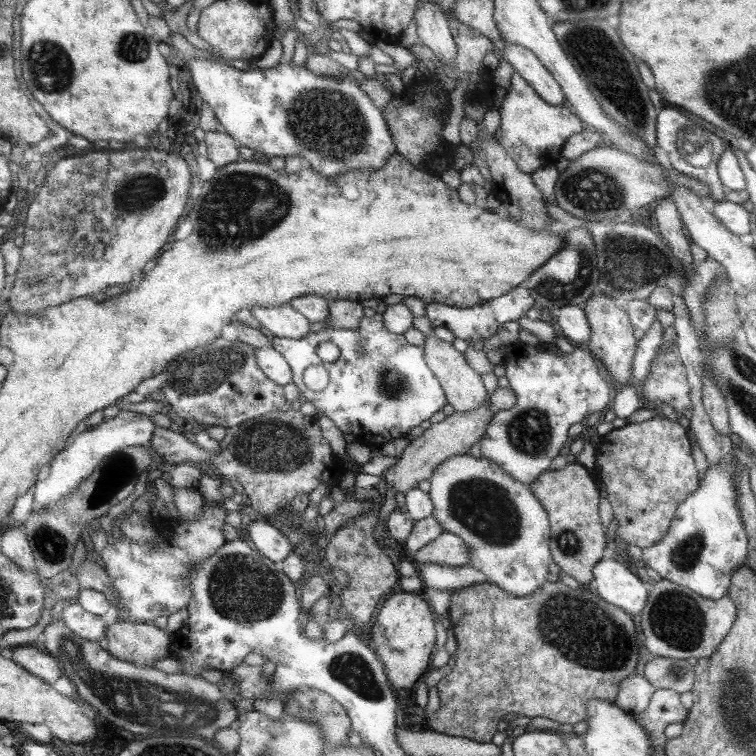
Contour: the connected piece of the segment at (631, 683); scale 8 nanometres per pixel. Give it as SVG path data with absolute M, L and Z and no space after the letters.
M632 674L620 683L613 703L623 711L638 714L647 708L656 689L649 684L648 680L645 680L645 677Z

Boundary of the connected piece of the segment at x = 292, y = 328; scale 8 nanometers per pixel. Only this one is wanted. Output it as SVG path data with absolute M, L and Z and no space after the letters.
M289 304L256 306L250 309L250 314L277 338L303 338L310 333L308 319Z

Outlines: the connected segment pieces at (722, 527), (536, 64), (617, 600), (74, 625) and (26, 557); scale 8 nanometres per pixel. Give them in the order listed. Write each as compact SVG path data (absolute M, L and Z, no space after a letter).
M717 462L713 466L708 466L701 478L700 489L695 490L677 505L676 515L668 532L655 545L641 550L640 565L652 568L661 578L671 580L673 584L683 586L702 598L718 600L727 596L731 585L731 574L739 569L739 564L746 562L745 556L747 556L746 531L744 524L741 523L740 510L736 502L737 492L733 471L735 468L729 462Z
M518 45L500 46L503 50L501 57L505 57L512 66L512 70L521 75L529 86L534 87L541 99L550 106L558 107L565 104L564 91L553 78L547 67L531 51Z
M612 558L596 562L591 589L605 602L621 606L621 610L629 610L629 614L639 614L647 604L653 586L649 586L637 570L631 570Z
M78 600L63 608L62 618L65 624L81 638L93 642L104 637L107 626L105 622L101 617L86 611Z
M7 525L1 536L1 551L16 562L21 570L29 574L39 573L32 546L24 529L16 525Z

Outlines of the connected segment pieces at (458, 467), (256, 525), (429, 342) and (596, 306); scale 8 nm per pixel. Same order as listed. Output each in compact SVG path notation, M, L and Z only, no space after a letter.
M468 453L450 457L438 465L429 483L431 485L427 495L432 499L433 519L438 521L443 531L457 535L464 541L469 549L469 565L480 570L487 582L517 598L532 594L544 585L547 574L550 574L547 572L550 529L547 514L536 496L529 492L529 485L505 474L495 462L482 457L473 458Z
M265 521L249 522L243 532L244 539L250 543L251 547L265 558L269 558L271 562L281 562L291 552L289 542Z
M431 332L426 335L425 342L421 346L427 365L432 373L444 387L444 394L448 397L448 403L454 408L454 412L467 412L479 408L488 398L485 387L481 382L480 374L477 374L467 363L465 357L456 351L451 343L441 341Z
M603 293L591 295L584 303L584 315L590 330L588 341L585 343L586 348L592 350L592 353L601 359L601 364L609 371L610 377L619 387L629 384L636 352L636 337L631 334L632 326L629 326L630 320L627 320L626 311L617 307L614 300Z

